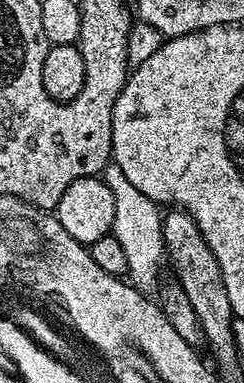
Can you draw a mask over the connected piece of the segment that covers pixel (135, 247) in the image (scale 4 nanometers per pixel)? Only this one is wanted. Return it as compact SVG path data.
M110 165L105 168L103 178L111 189L111 197L115 197L115 221L111 234L118 239L127 257L128 282L142 293L152 292L158 286L157 274L161 271L161 263L163 267L166 254L165 238L161 232L162 208L154 203L151 197L135 189L135 185L131 185L131 181L123 177L123 169Z

